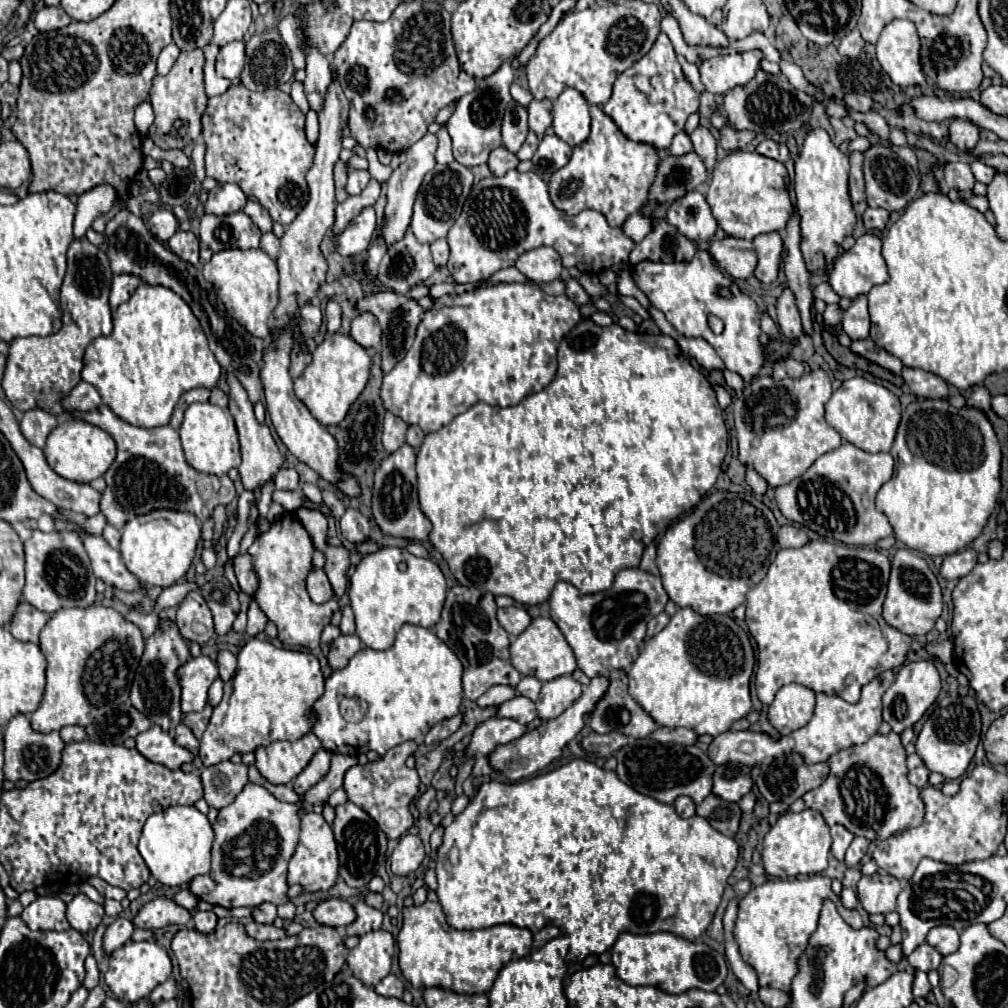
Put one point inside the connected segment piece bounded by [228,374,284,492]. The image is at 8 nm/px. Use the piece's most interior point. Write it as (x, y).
(261, 459)

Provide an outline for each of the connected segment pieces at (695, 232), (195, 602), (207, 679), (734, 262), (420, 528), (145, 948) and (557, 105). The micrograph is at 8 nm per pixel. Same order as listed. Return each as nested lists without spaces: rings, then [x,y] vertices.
[[[688,192],[674,200],[666,212],[666,220],[696,244],[708,242],[718,230],[710,206],[700,192]]]
[[[190,592],[184,602],[178,606],[176,624],[180,628],[180,634],[190,640],[204,646],[212,634],[214,634],[214,622],[212,612],[206,606],[200,592]]]
[[[208,656],[190,658],[180,670],[182,712],[202,712],[208,704],[208,688],[218,678],[218,666]]]
[[[734,236],[712,240],[710,254],[732,278],[748,280],[754,276],[758,258],[750,240],[734,238]]]
[[[404,444],[400,450],[392,452],[388,458],[384,458],[384,462],[378,466],[378,470],[374,474],[372,514],[384,534],[404,538],[404,540],[428,542],[432,524],[420,510],[418,488],[416,488],[416,450],[412,446]]]
[[[144,940],[144,942],[126,942],[120,950],[114,950],[104,980],[120,1002],[132,1004],[138,1002],[140,998],[146,998],[158,984],[166,982],[170,974],[172,974],[172,962],[168,952],[154,940],[152,942]]]
[[[566,88],[556,100],[554,100],[554,108],[552,108],[552,130],[558,138],[562,138],[568,146],[578,146],[582,144],[590,130],[590,120],[588,120],[588,102],[586,98],[574,90],[574,88]]]

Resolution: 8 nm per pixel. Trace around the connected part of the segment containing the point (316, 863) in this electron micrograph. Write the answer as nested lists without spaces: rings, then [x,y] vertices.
[[[306,812],[300,820],[300,842],[288,864],[288,886],[298,884],[304,888],[304,892],[320,892],[320,890],[326,892],[338,882],[338,870],[340,870],[338,848],[330,824],[324,820],[322,814]]]

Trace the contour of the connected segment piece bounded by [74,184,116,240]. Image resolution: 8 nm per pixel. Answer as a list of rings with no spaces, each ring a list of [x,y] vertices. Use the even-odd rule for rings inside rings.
[[[96,186],[88,192],[84,192],[82,196],[78,196],[78,204],[76,204],[76,220],[74,220],[74,236],[78,240],[82,240],[86,236],[86,232],[92,228],[92,222],[98,216],[108,214],[114,208],[116,202],[116,192],[112,186]]]

